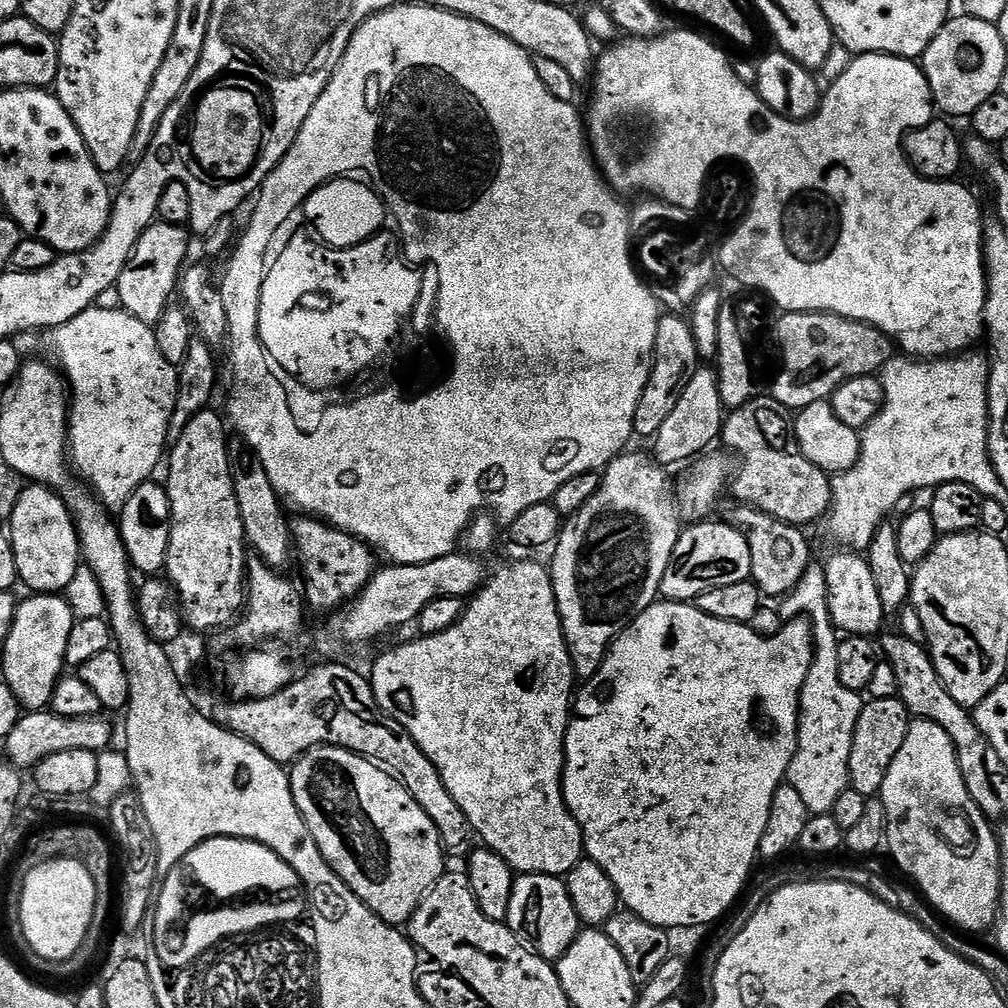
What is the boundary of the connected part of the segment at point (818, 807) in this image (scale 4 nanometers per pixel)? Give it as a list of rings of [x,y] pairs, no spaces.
[[[809,563],[806,574],[793,592],[783,597],[779,605],[780,615],[785,618],[807,617],[812,621],[812,665],[806,674],[806,682],[800,691],[800,729],[796,753],[788,767],[787,783],[798,790],[806,810],[814,816],[831,813],[834,802],[850,787],[850,746],[854,742],[854,726],[858,726],[858,714],[864,709],[861,693],[846,690],[842,678],[838,678],[838,646],[841,637],[832,622],[828,609],[828,587],[824,564]]]

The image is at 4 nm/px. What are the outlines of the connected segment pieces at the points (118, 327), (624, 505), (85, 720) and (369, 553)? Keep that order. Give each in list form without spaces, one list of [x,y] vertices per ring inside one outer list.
[[[119,306],[100,307],[88,308],[78,314],[78,318],[70,318],[70,322],[45,331],[43,336],[45,346],[52,351],[51,359],[58,365],[70,389],[66,443],[71,467],[75,475],[99,497],[105,508],[119,510],[126,506],[130,494],[134,494],[138,486],[153,479],[152,471],[159,464],[161,467],[165,459],[170,444],[168,427],[178,398],[180,374],[177,365],[166,362],[162,350],[158,350],[153,325],[138,322],[134,314]]]
[[[625,450],[621,452],[607,468],[603,469],[600,485],[594,494],[594,498],[590,498],[590,502],[586,502],[586,506],[582,506],[582,510],[578,510],[573,516],[567,517],[566,523],[561,527],[559,537],[554,545],[556,553],[552,556],[552,564],[550,563],[552,585],[556,595],[556,605],[560,611],[564,641],[568,647],[572,669],[576,671],[577,681],[580,682],[590,679],[594,674],[598,674],[598,670],[602,666],[604,656],[608,653],[608,648],[612,645],[612,641],[631,624],[634,617],[645,612],[650,605],[657,603],[660,596],[660,583],[666,574],[666,566],[670,566],[672,551],[682,531],[682,521],[676,506],[674,484],[673,481],[668,481],[669,469],[661,464],[659,460],[649,455],[649,453],[648,457],[644,452],[632,451]]]
[[[51,710],[39,712],[25,711],[18,726],[10,730],[2,748],[8,751],[7,759],[21,770],[35,769],[50,754],[62,754],[62,750],[90,750],[97,754],[105,751],[112,740],[112,724],[103,720],[103,715],[94,716],[60,716]]]
[[[307,514],[293,519],[290,527],[294,541],[294,552],[300,556],[300,568],[304,571],[304,580],[308,583],[306,600],[316,608],[339,609],[341,606],[355,600],[356,595],[372,580],[372,575],[378,571],[377,553],[365,540],[333,528],[323,520],[315,519]]]

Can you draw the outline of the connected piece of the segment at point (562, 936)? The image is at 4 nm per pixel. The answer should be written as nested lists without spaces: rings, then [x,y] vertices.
[[[517,875],[512,881],[512,897],[506,923],[521,938],[532,935],[531,943],[535,952],[549,962],[562,959],[582,931],[574,902],[570,902],[567,883],[558,876]]]

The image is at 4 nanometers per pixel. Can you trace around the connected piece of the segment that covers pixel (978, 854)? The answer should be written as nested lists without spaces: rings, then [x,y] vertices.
[[[913,719],[909,723],[906,742],[902,742],[902,750],[898,750],[898,758],[890,762],[890,774],[886,774],[886,782],[882,782],[882,790],[878,794],[878,799],[886,806],[886,818],[888,819],[886,848],[887,851],[892,851],[893,862],[913,880],[909,881],[949,925],[965,928],[968,932],[977,934],[987,933],[997,923],[1000,910],[1000,841],[984,811],[976,805],[974,798],[970,798],[970,790],[966,790],[966,782],[958,766],[954,742],[950,742],[950,734],[946,734],[942,726],[929,720]]]

